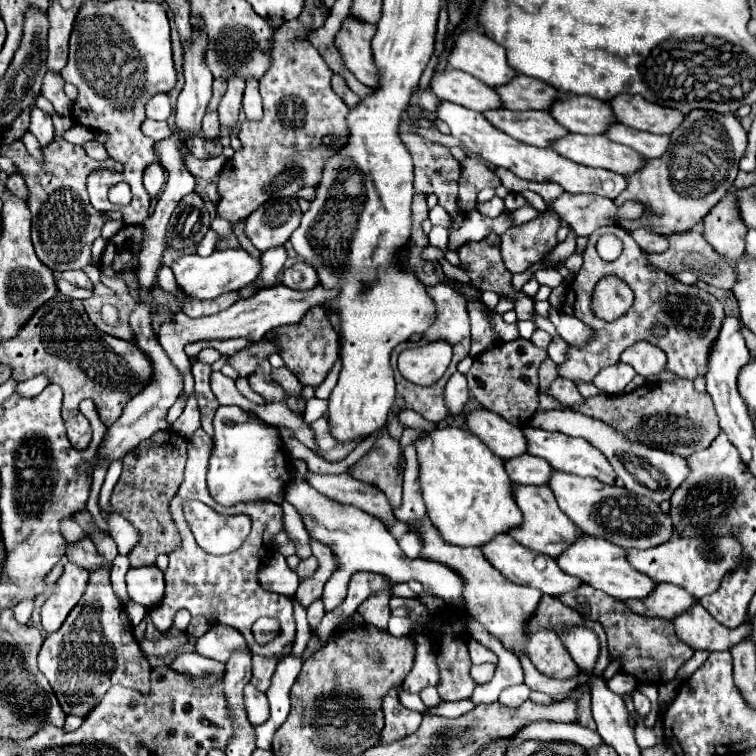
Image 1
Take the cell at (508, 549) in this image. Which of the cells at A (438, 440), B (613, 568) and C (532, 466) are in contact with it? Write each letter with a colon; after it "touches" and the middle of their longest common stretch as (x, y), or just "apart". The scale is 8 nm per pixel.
A: touches (494, 538)
B: touches (567, 572)
C: apart

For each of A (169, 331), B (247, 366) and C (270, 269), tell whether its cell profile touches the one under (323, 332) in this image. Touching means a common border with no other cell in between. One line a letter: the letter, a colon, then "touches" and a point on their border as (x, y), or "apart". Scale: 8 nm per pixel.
A: touches (303, 317)
B: touches (277, 346)
C: apart

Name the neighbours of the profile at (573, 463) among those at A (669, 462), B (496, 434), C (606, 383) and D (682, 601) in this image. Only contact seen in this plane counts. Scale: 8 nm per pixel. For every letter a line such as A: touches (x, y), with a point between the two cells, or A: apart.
A: touches (587, 442)
B: touches (525, 438)
C: apart
D: apart

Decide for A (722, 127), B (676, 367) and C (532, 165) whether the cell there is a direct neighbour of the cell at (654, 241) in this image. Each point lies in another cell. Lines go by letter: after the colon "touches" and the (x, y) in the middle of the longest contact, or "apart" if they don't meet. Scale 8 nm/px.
A: touches (649, 232)
B: touches (636, 244)
C: apart

